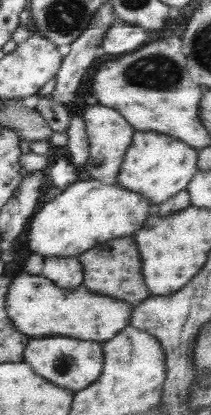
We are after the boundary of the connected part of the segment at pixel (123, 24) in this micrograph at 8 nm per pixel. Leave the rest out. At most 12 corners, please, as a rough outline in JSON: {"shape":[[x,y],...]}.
{"shape":[[117,17],[102,47],[107,54],[127,54],[145,42],[144,28]]}

